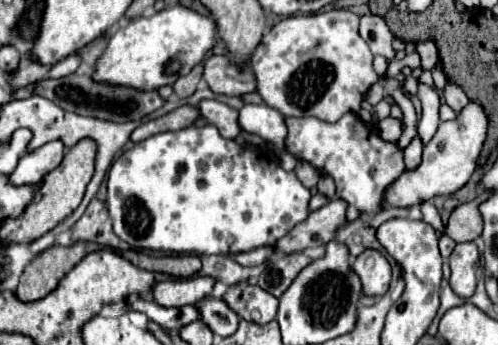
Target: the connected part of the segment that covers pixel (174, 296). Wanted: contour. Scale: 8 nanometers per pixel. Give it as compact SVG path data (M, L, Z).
M209 277L157 281L151 289L151 297L161 307L193 305L193 303L197 303L197 299L203 299L211 293L213 283L215 281L209 279Z

